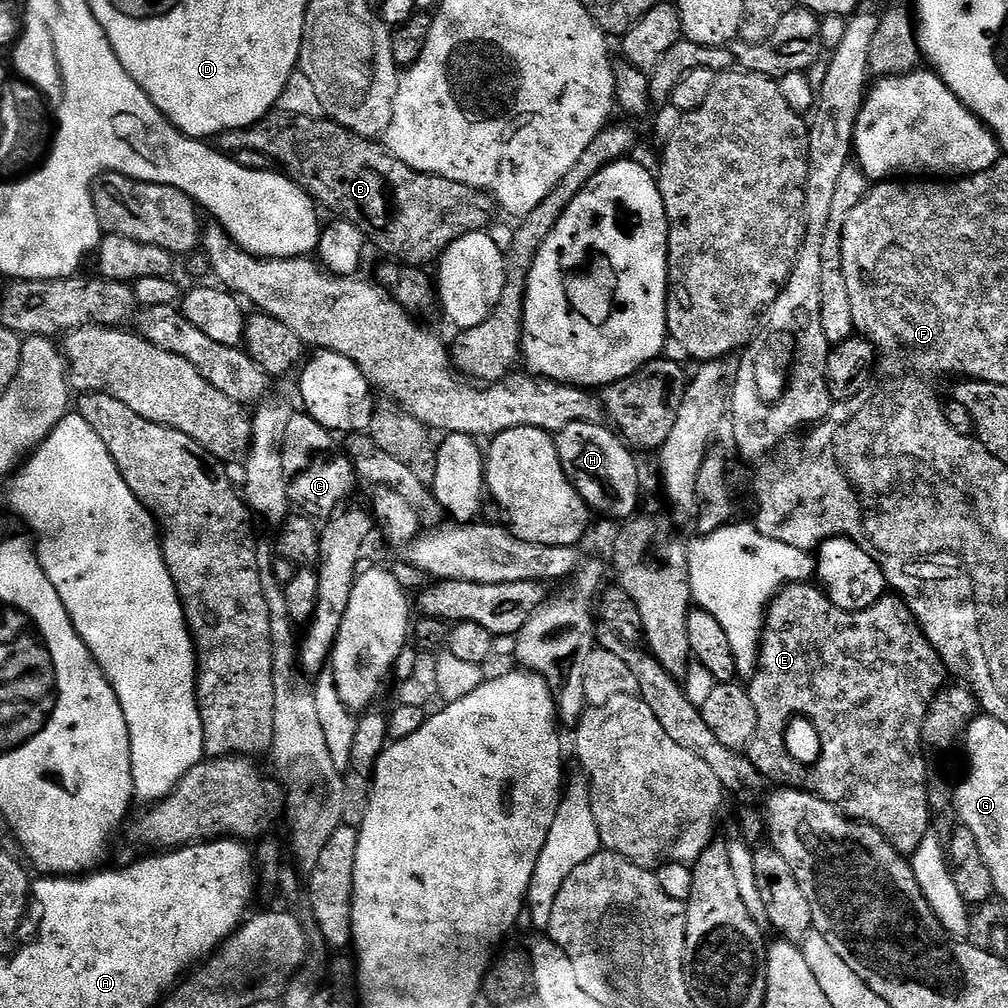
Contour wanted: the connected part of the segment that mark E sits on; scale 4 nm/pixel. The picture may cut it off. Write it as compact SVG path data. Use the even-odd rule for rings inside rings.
M805 582L803 584L788 584L780 589L772 598L767 612L764 613L764 634L760 642L760 658L751 680L747 681L746 687L750 694L750 702L758 710L758 730L752 743L746 749L746 755L750 763L760 771L765 781L777 780L775 783L789 788L805 788L813 792L815 796L821 796L826 802L830 802L841 814L849 820L858 820L862 824L869 824L877 828L890 843L904 856L911 857L918 850L922 838L930 832L930 813L928 810L928 786L930 771L928 764L924 761L925 745L922 743L924 734L924 715L928 712L928 706L941 688L945 687L946 669L942 658L934 650L934 646L928 641L916 617L908 609L908 605L896 594L885 594L874 606L870 606L861 612L843 612L828 597L827 592L821 590L815 583ZM803 718L811 722L814 730L818 730L818 738L822 742L820 760L807 768L790 758L784 741L784 731L787 730L789 722L794 719Z

